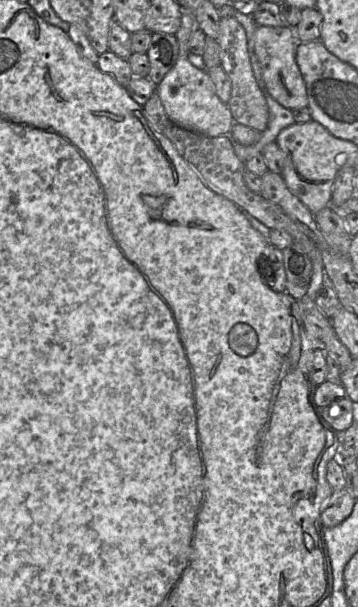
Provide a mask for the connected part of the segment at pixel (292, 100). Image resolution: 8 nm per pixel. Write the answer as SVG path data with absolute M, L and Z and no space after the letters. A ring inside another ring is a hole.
M256 26L256 30L254 33L254 46L255 46L255 53L257 55L258 61L260 63L261 69L262 69L262 77L265 83L265 86L269 92L269 94L279 103L281 104L283 107L293 111L293 110L297 110L297 109L302 109L305 107L308 107L309 105L309 101L308 101L308 95L307 95L307 88L306 88L306 83L303 79L303 76L301 74L301 71L299 69L299 66L296 62L296 52L297 52L297 47L299 45L299 43L305 43L305 42L300 42L298 41L296 34L295 34L295 30L289 26L285 26L285 27L272 27L272 26Z

